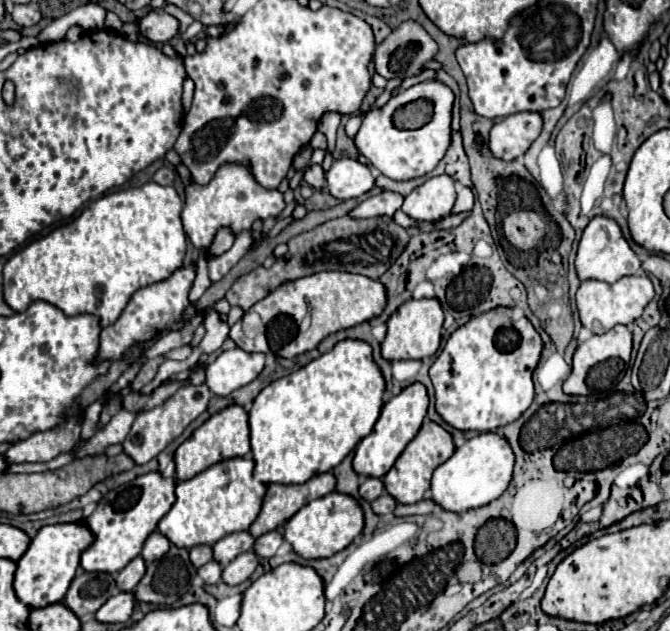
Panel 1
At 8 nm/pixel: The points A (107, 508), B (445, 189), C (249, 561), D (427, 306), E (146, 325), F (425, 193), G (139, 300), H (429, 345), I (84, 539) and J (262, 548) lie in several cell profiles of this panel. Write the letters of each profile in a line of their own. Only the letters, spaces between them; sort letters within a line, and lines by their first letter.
A
B F
C
D H
E G
I
J

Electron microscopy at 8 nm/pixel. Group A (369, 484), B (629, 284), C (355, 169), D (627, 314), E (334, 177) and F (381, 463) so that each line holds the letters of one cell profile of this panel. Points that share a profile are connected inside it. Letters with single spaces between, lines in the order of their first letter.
A
B D
C E
F

